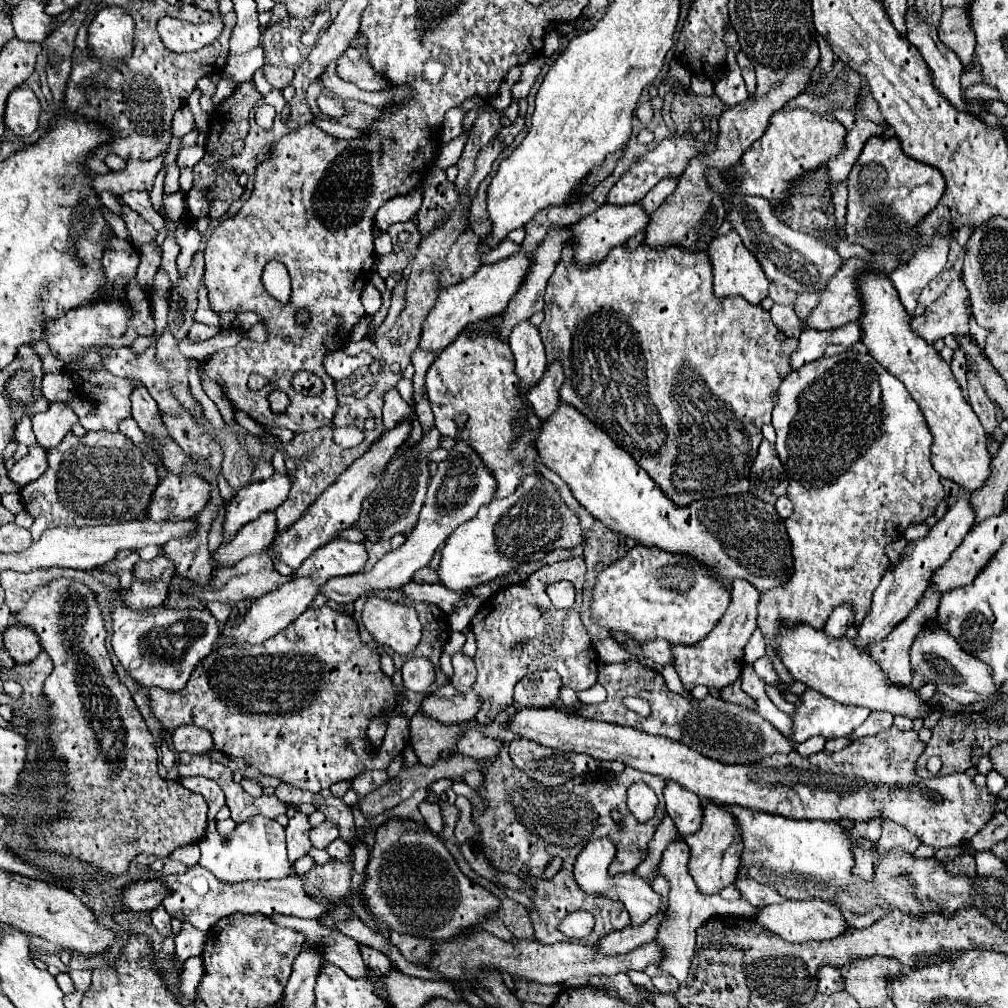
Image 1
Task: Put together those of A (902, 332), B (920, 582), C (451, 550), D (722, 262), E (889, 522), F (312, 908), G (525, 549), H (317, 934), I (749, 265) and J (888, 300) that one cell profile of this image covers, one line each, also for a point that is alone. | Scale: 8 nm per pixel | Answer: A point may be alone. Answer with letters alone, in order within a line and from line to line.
A J
B
C G
D I
E
F
H

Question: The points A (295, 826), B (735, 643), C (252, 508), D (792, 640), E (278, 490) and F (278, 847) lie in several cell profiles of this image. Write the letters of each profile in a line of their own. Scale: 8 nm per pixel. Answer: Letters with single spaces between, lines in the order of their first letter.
A
B
C E
D
F

